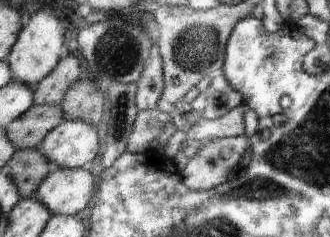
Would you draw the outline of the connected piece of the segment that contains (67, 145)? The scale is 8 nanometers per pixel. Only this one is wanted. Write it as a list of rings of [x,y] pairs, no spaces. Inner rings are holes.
[[[64,119],[47,134],[39,149],[53,168],[82,168],[100,151],[96,130],[85,121]]]

